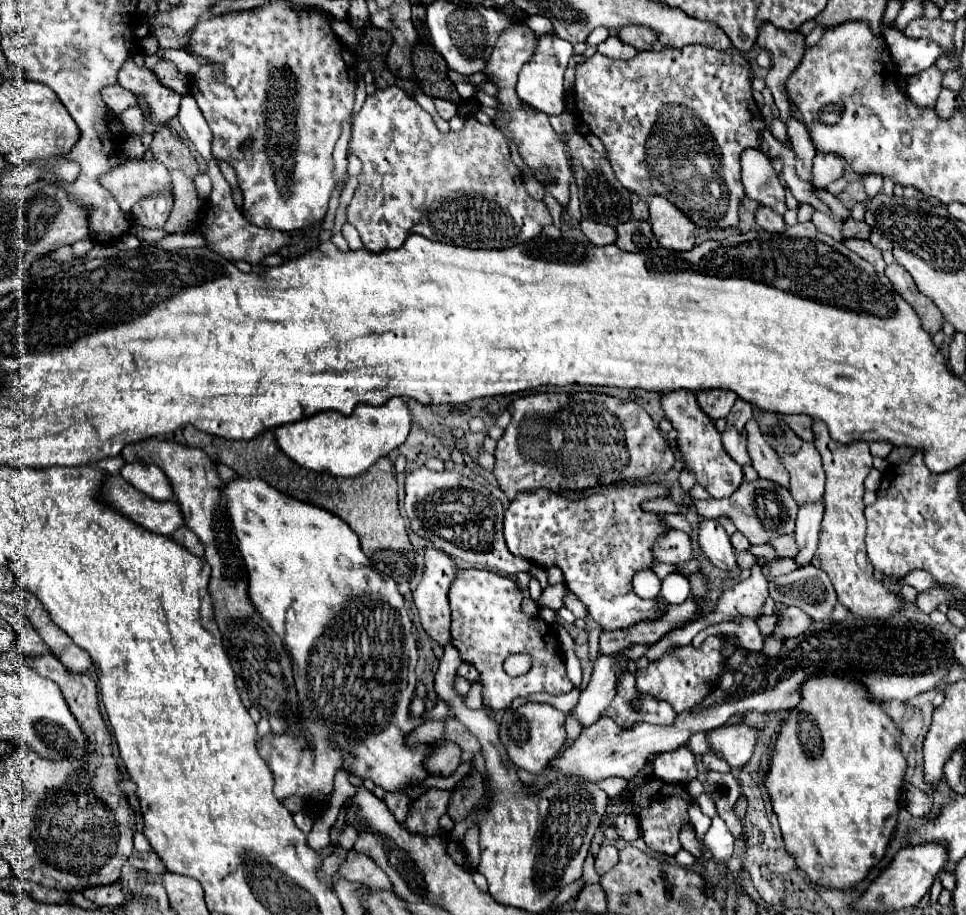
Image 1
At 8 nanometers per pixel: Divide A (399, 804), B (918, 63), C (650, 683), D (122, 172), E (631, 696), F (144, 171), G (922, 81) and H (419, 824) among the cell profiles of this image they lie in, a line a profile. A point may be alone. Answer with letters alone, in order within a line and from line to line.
A
B
C
D F
E
G
H

